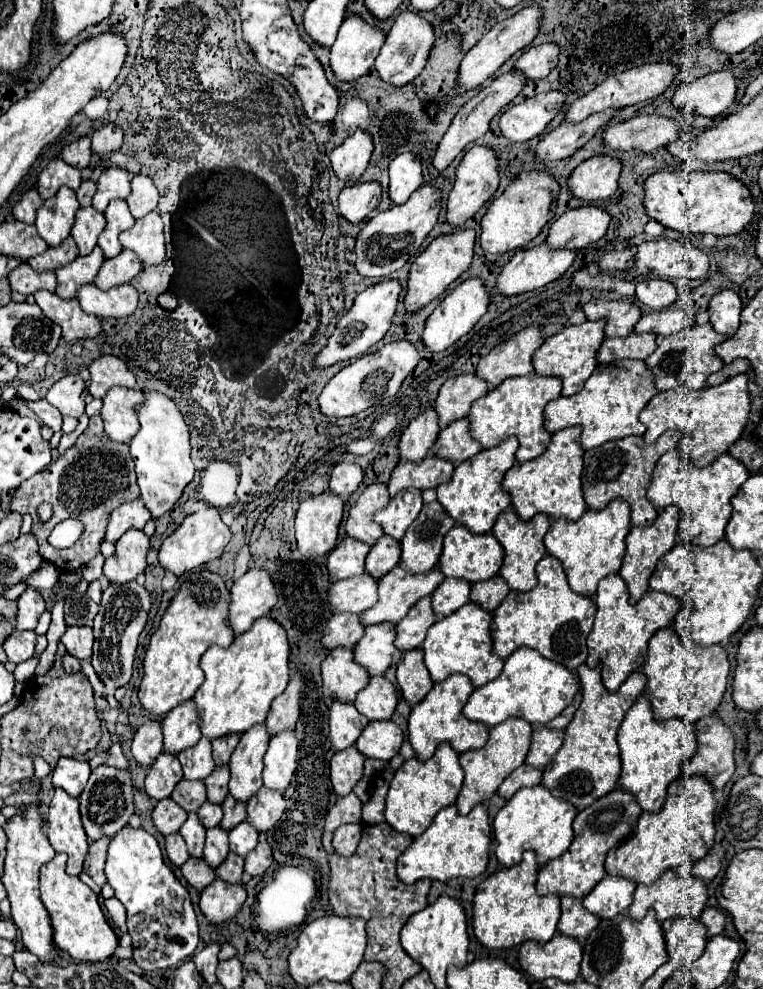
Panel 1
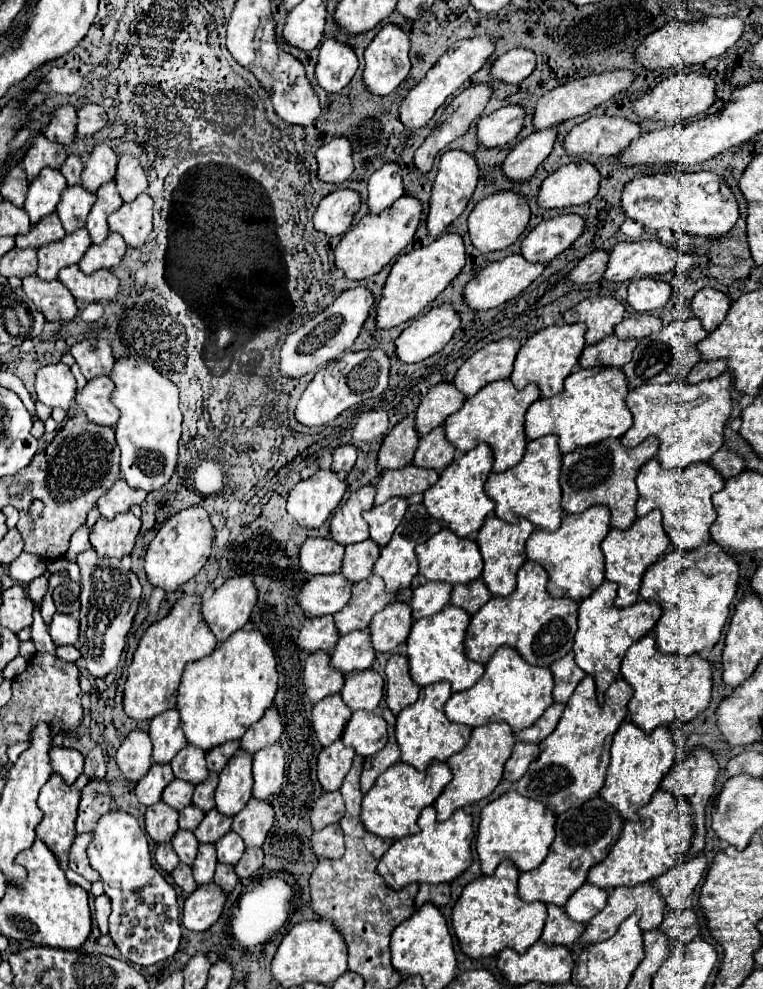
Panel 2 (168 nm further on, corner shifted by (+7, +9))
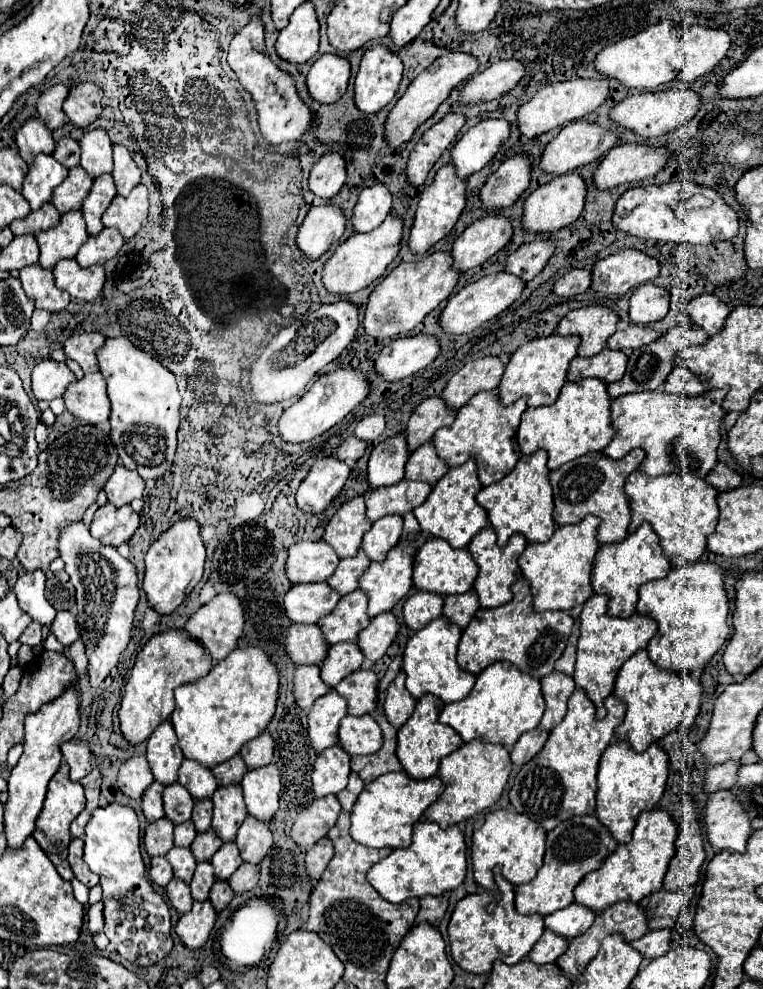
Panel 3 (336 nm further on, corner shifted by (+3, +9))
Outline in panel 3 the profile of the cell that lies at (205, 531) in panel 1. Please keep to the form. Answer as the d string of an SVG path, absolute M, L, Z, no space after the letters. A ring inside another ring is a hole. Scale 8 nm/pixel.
M196 519L176 521L168 531L164 531L154 541L154 545L148 549L144 557L146 575L142 581L142 589L146 591L148 603L160 615L172 613L186 599L186 595L196 587L196 583L202 579L204 559L206 559L206 545L202 541L198 521Z

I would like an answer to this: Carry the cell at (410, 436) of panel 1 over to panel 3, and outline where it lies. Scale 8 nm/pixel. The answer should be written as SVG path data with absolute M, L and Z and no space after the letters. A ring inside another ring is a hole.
M396 433L386 441L378 443L368 461L368 483L370 489L382 485L394 485L404 479L404 467L410 451L404 433Z

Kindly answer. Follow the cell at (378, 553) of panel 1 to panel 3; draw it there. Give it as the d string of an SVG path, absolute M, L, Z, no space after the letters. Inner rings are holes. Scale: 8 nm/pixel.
M358 549L356 557L340 559L340 565L328 579L328 585L332 585L332 589L336 589L340 595L348 595L350 591L358 589L358 581L362 573L368 569L368 565L370 565L368 555L364 553L364 549Z

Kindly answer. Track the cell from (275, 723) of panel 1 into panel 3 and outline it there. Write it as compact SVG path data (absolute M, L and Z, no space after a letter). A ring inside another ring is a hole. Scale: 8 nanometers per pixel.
M268 731L260 733L260 737L248 741L248 745L244 745L244 749L240 751L240 755L244 757L248 769L256 769L262 765L272 763L272 755L274 755L274 739Z

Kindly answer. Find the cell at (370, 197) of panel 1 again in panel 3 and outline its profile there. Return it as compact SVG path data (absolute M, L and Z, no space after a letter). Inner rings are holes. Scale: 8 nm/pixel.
M336 205L312 207L296 235L296 243L304 257L318 259L322 253L326 253L334 243L340 241L346 231L346 223L348 219L344 211Z

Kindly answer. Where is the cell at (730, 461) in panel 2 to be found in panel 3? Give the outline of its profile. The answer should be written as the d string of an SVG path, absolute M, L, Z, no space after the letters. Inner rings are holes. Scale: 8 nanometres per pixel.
M716 463L716 467L706 475L706 481L714 485L718 491L728 491L736 489L736 485L742 485L742 475L724 463Z

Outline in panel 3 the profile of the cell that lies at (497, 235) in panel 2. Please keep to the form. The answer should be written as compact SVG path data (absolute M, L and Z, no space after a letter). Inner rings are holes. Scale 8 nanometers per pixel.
M490 213L474 221L454 243L454 267L458 271L468 271L476 265L482 265L494 253L504 249L512 235L512 221L502 213Z

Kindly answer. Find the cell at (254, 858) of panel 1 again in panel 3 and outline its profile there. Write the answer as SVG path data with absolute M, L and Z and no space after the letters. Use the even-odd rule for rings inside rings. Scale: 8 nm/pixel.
M242 863L228 881L234 893L244 893L244 891L250 891L258 883L258 879L260 879L260 867L252 863Z

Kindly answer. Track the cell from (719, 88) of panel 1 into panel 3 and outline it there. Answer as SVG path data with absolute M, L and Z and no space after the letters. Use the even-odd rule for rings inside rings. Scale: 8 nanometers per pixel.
M692 87L688 89L664 89L664 91L654 91L654 93L638 93L638 95L630 95L624 101L620 101L616 107L612 107L610 117L626 129L632 129L638 135L644 137L660 137L684 123L690 123L696 113L702 107L702 99L698 95L698 91L694 91Z

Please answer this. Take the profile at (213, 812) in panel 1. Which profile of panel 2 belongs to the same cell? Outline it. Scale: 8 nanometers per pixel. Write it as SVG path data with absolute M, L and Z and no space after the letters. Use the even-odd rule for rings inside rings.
M188 805L184 811L180 811L178 827L180 827L180 829L194 831L194 829L200 825L200 821L202 821L202 819L204 819L204 813L202 813L198 807L194 807L194 805Z

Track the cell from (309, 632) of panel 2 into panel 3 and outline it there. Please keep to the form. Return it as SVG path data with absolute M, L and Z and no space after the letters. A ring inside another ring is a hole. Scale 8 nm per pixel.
M292 625L286 637L286 651L298 665L320 665L328 653L328 641L320 625Z

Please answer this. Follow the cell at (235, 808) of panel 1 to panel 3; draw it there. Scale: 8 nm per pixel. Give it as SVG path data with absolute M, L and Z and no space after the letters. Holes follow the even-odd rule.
M208 829L208 831L204 831L204 833L198 833L196 839L194 839L194 843L190 845L196 861L210 861L212 855L214 855L214 853L218 851L218 847L222 845L222 839L220 839L216 833L212 833L212 831L214 831L214 829Z

